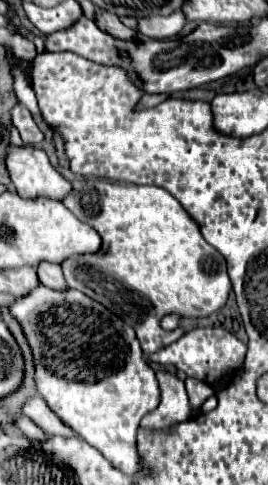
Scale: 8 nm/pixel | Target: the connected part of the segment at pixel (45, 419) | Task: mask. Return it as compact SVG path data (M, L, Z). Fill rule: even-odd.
M34 396L24 404L24 414L50 436L62 436L62 438L76 436L76 432L66 422L62 422L40 396Z

